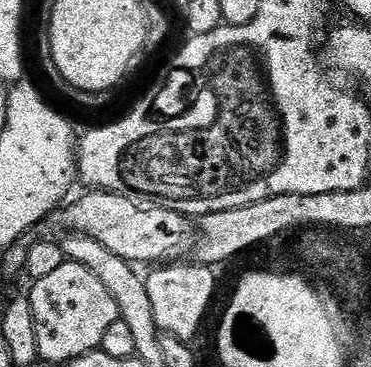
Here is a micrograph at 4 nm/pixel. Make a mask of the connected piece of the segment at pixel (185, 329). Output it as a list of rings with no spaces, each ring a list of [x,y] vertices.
[[[198,262],[174,264],[156,267],[152,271],[156,272],[146,277],[149,299],[153,302],[153,318],[157,318],[160,333],[191,342],[198,334],[203,315],[215,296],[215,276],[211,273],[214,271]]]

